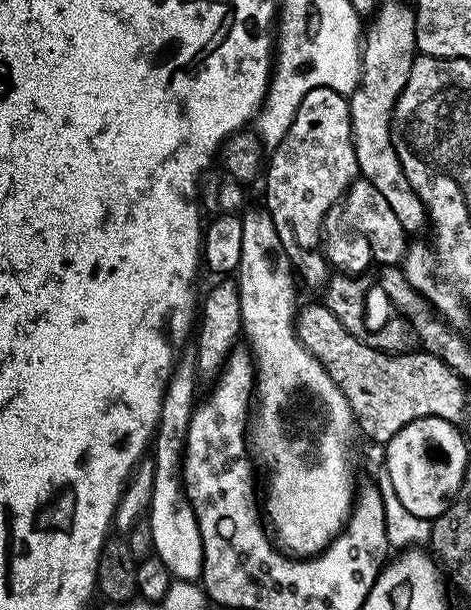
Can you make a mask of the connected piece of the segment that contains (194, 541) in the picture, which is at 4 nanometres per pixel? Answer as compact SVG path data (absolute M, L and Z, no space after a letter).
M191 362L182 363L172 372L172 380L168 382L168 389L164 394L160 423L156 427L152 451L156 473L152 506L148 510L147 518L153 527L155 558L161 559L169 573L177 580L196 581L202 575L204 546L202 545L202 533L198 529L196 514L187 493L184 491L182 468L184 466L186 439L190 429L190 417L192 416L192 409L198 401L198 394L196 395L198 376L195 366Z

